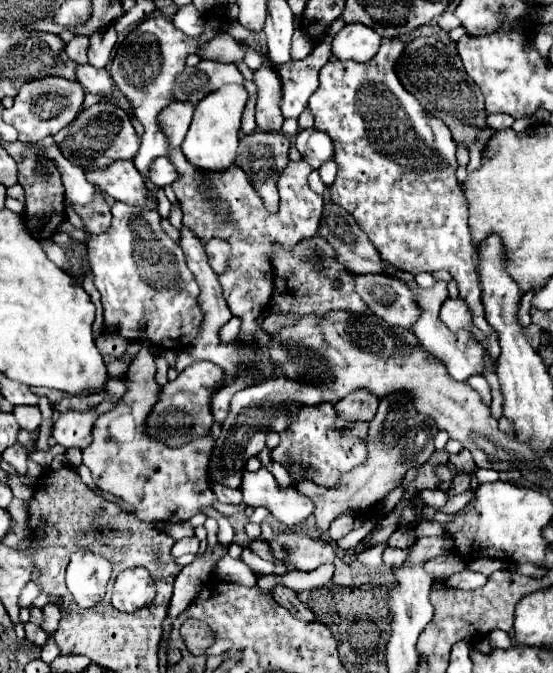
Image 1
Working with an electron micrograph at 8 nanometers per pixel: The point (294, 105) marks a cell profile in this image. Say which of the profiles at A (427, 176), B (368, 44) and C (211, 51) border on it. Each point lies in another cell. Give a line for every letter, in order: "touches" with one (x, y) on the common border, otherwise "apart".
A: touches (318, 84)
B: touches (332, 45)
C: apart

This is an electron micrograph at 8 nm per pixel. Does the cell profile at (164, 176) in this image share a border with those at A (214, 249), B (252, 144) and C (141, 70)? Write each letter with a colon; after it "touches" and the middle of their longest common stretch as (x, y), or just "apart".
A: apart
B: apart
C: touches (151, 163)

